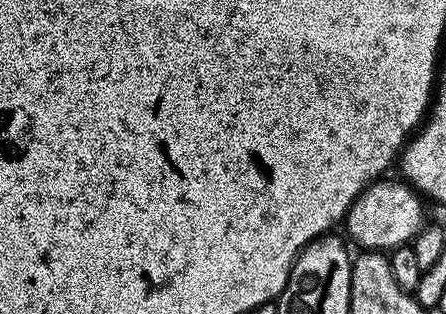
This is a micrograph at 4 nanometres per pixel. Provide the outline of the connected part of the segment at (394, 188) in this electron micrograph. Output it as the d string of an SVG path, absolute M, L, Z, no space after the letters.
M379 180L358 197L352 204L350 215L344 223L344 230L350 233L349 241L362 252L393 252L402 246L409 246L421 233L427 221L422 207L423 195L405 181L386 182Z

